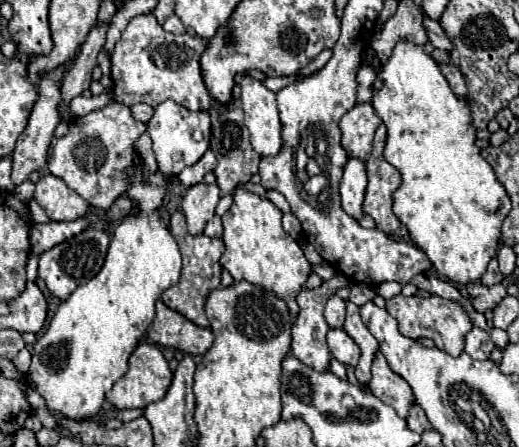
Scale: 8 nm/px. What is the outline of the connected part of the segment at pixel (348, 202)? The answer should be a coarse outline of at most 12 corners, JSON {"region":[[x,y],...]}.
{"region":[[351,157],[339,185],[343,211],[363,217],[365,163]]}

